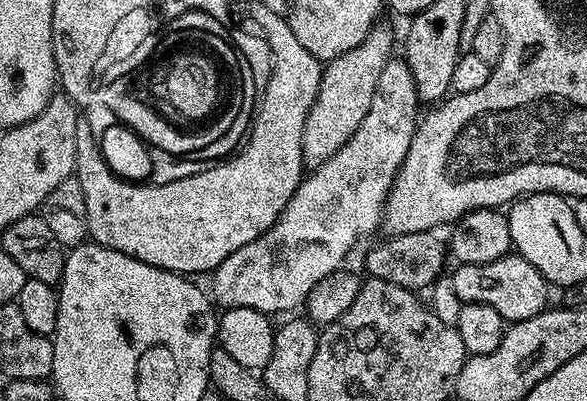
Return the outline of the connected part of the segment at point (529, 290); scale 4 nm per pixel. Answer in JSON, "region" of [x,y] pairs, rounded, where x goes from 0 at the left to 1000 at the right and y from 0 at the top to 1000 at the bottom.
{"region":[[[881,628],[860,633],[852,648],[838,648],[831,658],[780,658],[772,666],[768,703],[777,738],[785,756],[809,753],[811,758],[831,758],[852,778],[852,788],[865,808],[899,798],[932,771],[939,716],[927,688],[899,658],[889,636]]]}

